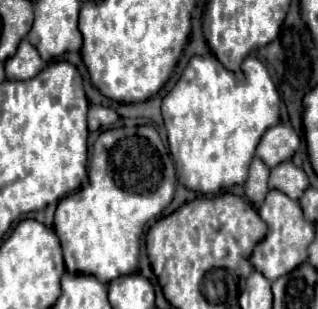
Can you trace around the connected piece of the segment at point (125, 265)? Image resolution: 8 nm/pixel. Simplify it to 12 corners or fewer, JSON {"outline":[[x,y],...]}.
{"outline":[[154,127],[108,129],[88,187],[58,203],[65,273],[136,273],[174,197]]}

